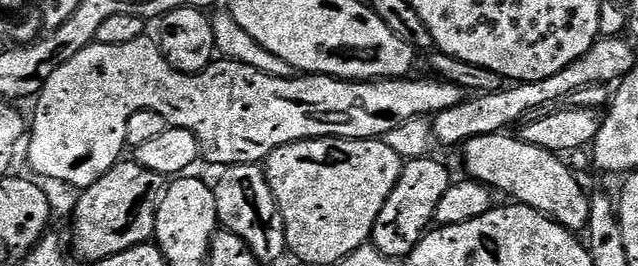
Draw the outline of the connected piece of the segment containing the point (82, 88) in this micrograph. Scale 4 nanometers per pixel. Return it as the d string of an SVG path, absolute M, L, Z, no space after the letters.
M149 36L131 40L131 44L103 44L95 41L92 45L83 48L77 56L72 56L71 60L63 64L62 67L56 68L55 72L51 73L50 79L43 84L41 93L37 95L35 99L37 111L34 112L33 118L31 114L31 129L27 134L29 166L38 174L38 176L36 175L38 179L50 178L53 182L66 182L69 186L77 186L78 191L86 190L88 186L95 184L95 180L102 178L112 166L122 161L124 154L121 153L127 150L127 120L131 120L131 116L135 116L135 112L144 110L159 112L159 116L163 116L169 126L178 126L191 132L195 136L195 140L199 140L201 158L204 161L209 161L213 166L228 168L230 166L256 166L264 163L265 159L271 156L271 152L275 152L275 148L283 148L292 142L302 142L312 138L376 138L381 140L386 134L399 128L399 124L407 124L407 120L416 118L429 118L447 108L455 108L455 104L464 102L467 97L467 91L459 88L454 82L443 82L436 76L417 77L378 78L368 82L351 82L348 78L332 78L326 74L301 74L291 78L280 78L279 76L267 76L263 72L259 72L259 68L251 68L242 62L228 60L214 60L210 62L207 69L200 70L197 74L181 74L161 55L160 45L154 39L152 42Z

